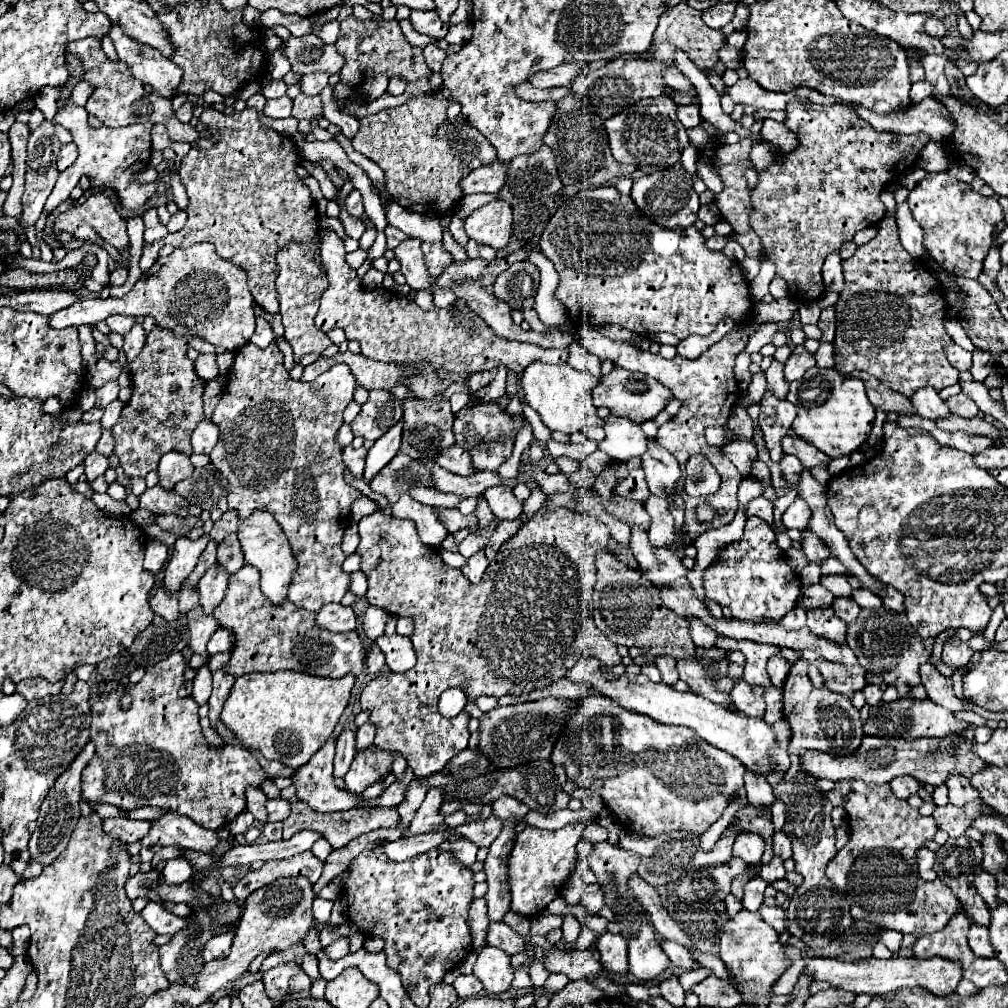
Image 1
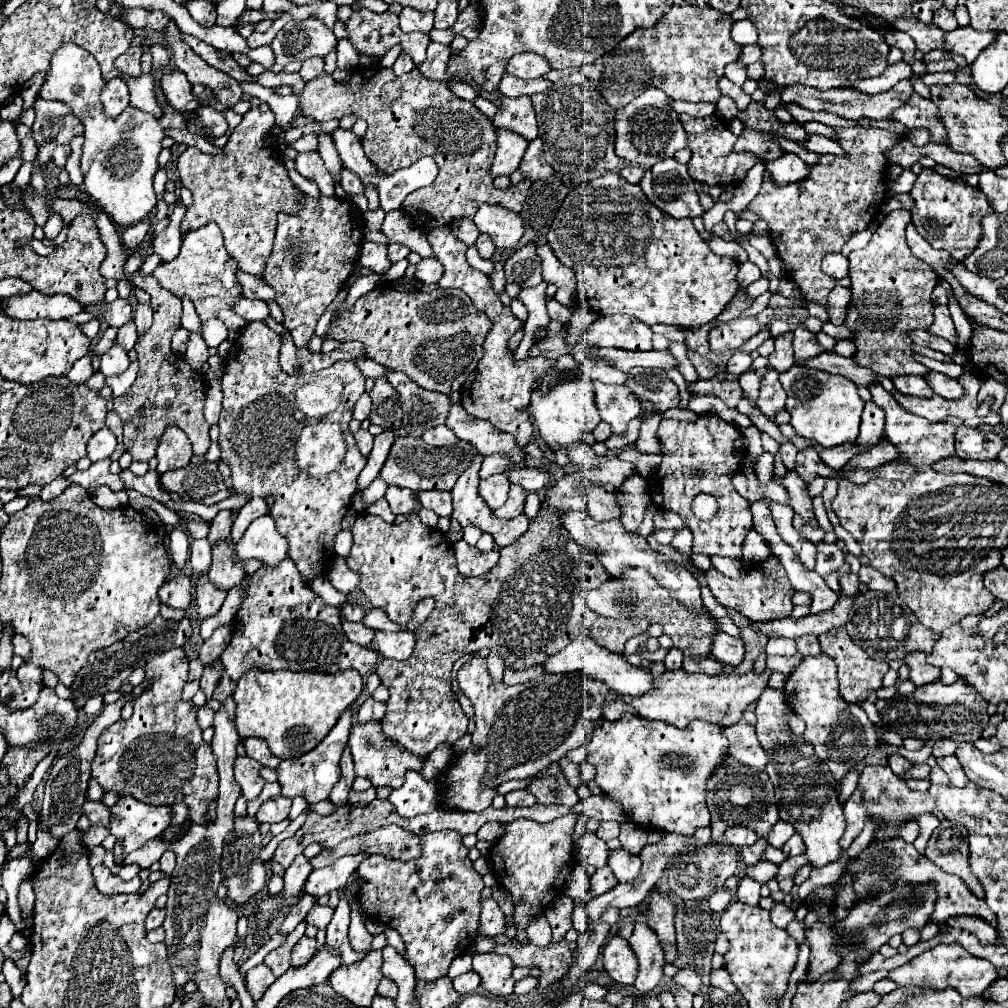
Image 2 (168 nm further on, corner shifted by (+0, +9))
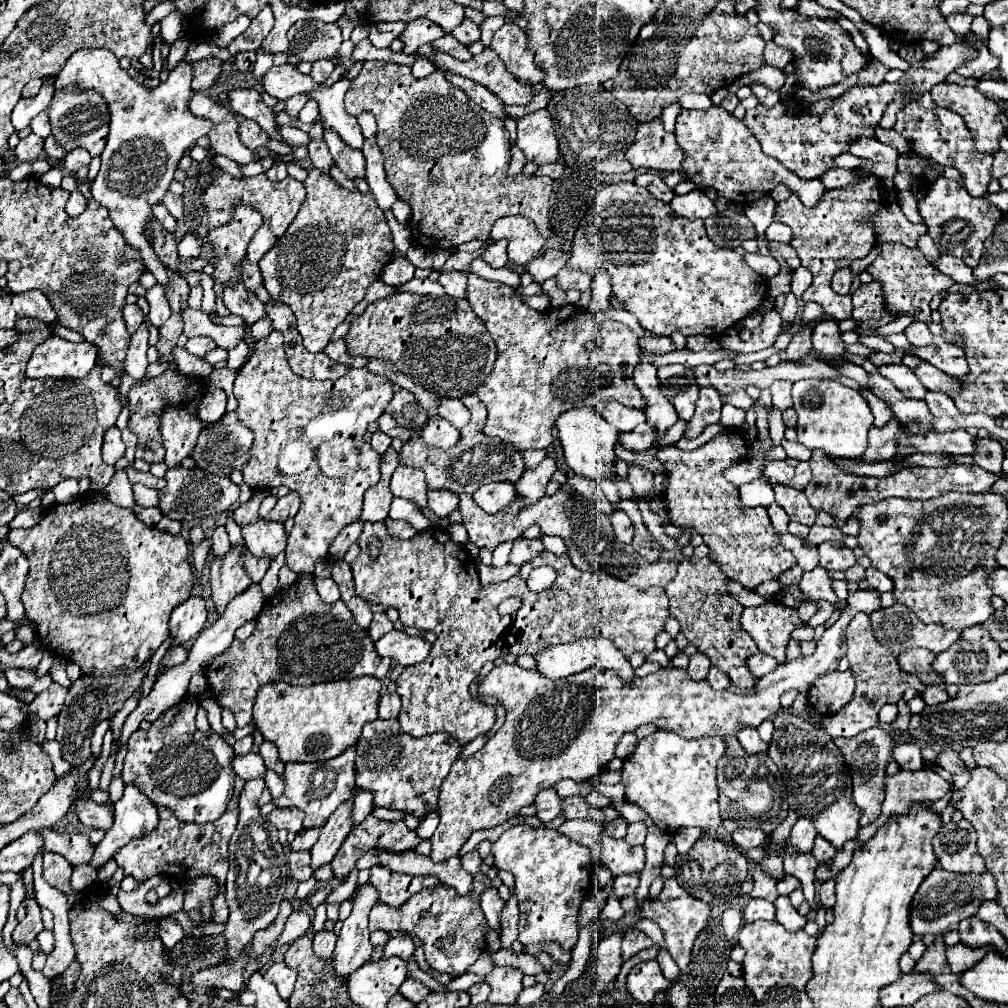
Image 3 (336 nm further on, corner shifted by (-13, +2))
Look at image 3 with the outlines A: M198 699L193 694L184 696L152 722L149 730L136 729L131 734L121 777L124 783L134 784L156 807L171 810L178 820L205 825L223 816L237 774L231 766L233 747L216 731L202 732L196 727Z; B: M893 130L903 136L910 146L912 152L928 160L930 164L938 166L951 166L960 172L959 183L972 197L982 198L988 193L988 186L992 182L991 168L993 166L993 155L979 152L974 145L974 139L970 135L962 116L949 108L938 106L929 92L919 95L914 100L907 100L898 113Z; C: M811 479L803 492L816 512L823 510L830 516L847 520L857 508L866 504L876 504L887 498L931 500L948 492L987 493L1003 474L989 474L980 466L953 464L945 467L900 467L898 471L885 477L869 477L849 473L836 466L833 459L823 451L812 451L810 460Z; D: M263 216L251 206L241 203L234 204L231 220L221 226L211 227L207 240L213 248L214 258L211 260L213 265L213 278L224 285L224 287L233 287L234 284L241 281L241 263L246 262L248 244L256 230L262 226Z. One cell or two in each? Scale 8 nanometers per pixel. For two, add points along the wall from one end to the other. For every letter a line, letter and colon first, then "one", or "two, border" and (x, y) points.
A: one
B: one
C: one
D: one

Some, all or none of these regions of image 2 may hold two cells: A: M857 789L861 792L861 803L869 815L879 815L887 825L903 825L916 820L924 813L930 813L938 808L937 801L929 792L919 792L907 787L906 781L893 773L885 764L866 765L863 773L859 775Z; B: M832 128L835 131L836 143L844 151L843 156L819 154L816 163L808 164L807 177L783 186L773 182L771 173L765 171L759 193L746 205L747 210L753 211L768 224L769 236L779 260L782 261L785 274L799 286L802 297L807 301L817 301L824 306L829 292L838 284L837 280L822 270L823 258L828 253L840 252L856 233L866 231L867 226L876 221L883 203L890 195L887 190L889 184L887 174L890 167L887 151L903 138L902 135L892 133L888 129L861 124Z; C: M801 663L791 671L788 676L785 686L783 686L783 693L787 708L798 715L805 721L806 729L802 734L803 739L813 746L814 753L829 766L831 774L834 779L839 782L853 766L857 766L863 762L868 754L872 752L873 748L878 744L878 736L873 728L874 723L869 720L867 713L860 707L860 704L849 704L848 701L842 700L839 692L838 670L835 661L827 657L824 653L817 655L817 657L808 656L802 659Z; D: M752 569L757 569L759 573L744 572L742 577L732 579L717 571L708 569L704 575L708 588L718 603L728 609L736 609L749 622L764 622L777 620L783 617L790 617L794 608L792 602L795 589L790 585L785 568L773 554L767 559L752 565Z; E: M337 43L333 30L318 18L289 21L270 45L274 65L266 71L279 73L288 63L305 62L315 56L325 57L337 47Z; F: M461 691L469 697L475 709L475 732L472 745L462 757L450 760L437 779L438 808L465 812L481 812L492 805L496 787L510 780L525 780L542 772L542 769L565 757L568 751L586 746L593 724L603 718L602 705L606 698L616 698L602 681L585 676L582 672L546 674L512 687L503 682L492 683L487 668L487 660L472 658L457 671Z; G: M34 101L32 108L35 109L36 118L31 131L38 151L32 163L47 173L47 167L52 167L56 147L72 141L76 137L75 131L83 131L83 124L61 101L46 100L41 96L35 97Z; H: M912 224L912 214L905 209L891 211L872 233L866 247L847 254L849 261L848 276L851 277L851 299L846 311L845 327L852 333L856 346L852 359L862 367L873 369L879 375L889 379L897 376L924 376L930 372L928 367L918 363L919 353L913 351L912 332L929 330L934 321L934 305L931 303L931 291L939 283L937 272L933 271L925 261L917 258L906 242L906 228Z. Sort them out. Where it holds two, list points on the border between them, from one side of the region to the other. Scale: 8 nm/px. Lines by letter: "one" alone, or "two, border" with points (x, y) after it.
A: one
B: one
C: one
D: one
E: one
F: one
G: one
H: one

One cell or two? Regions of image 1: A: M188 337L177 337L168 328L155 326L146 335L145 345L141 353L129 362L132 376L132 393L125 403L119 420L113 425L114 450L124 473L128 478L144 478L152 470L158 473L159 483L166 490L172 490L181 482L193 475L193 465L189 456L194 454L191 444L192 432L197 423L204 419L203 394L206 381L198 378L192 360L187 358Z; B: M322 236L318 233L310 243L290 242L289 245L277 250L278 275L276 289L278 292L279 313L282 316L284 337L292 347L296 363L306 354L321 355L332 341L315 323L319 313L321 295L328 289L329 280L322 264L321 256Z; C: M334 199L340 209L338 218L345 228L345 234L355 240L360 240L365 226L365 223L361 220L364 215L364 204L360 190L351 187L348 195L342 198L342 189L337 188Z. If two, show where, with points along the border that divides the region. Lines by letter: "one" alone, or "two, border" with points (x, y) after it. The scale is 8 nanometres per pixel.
A: two, border (189, 455), (180, 450), (170, 449), (158, 460), (156, 469)
B: one
C: two, border (344, 198), (343, 202), (347, 212), (352, 217), (360, 219)

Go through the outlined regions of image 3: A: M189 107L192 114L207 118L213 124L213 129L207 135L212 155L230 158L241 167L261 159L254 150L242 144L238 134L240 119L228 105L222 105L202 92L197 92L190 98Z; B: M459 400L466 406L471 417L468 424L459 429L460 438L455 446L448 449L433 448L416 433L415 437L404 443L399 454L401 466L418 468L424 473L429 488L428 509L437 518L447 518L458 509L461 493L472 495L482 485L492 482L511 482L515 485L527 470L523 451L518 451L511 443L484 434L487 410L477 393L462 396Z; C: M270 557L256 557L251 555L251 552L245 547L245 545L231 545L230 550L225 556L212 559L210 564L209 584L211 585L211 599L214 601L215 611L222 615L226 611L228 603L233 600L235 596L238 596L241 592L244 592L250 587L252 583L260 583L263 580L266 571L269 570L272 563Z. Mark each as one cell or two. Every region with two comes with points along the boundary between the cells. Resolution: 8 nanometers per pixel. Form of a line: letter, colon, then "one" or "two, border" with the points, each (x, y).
A: one
B: two, border (429, 489), (443, 488), (459, 494)
C: two, border (245, 547), (241, 559), (245, 571), (253, 582)

